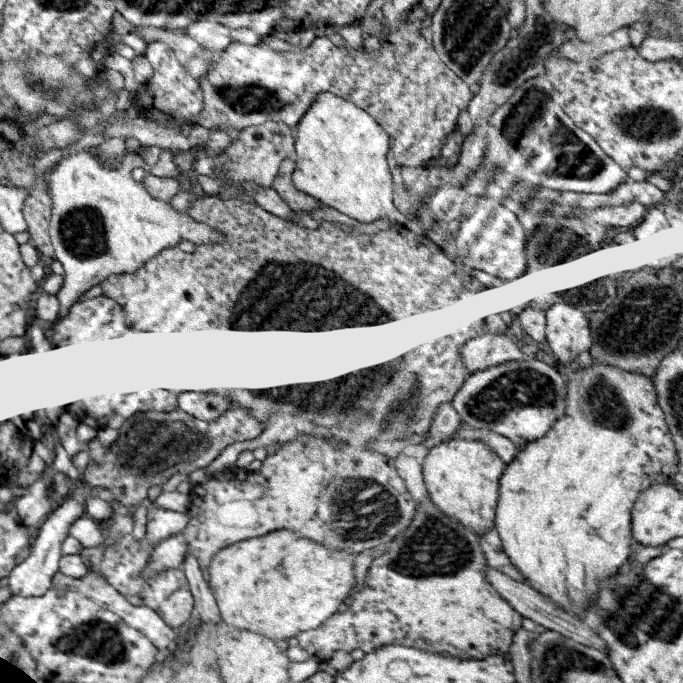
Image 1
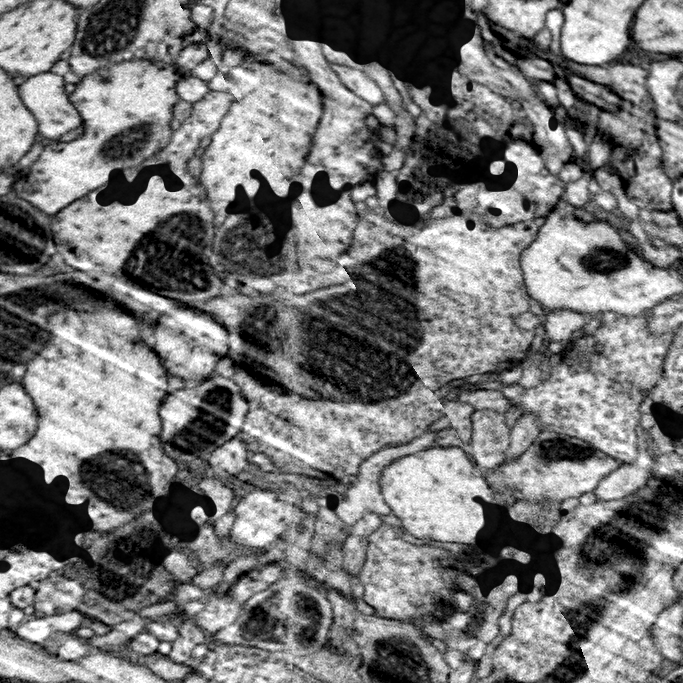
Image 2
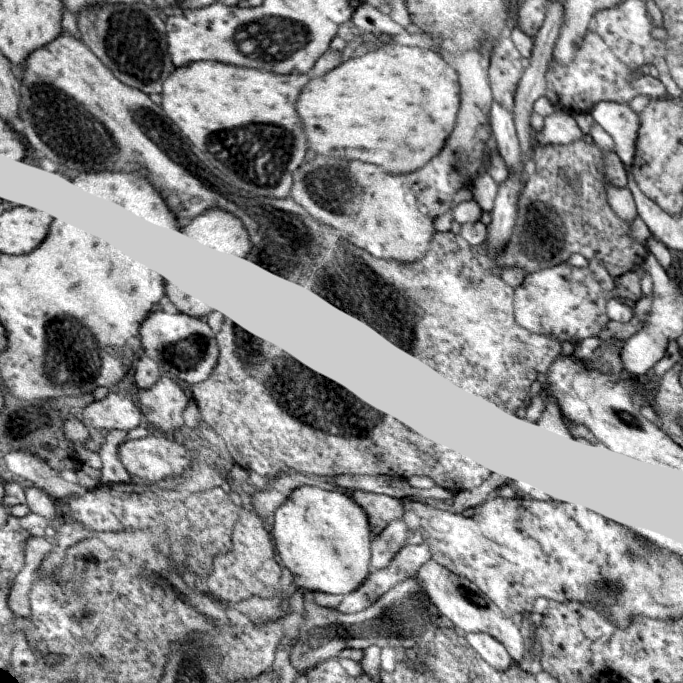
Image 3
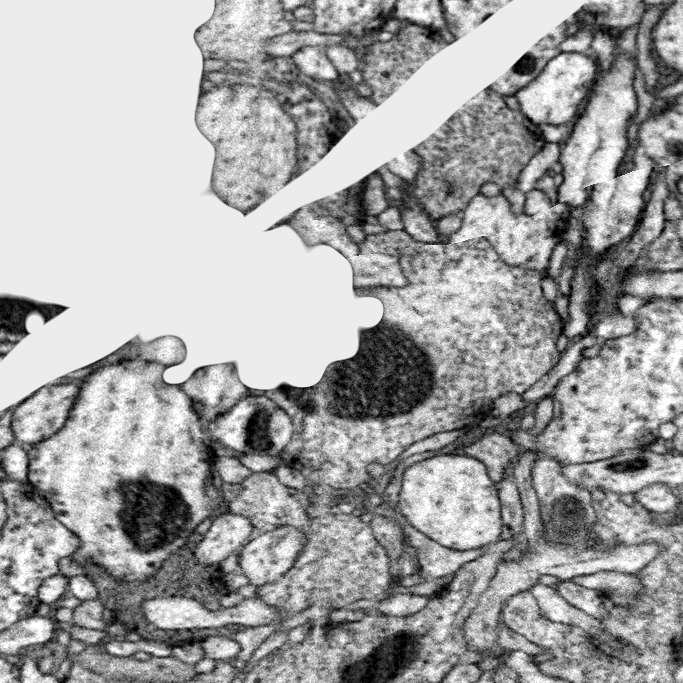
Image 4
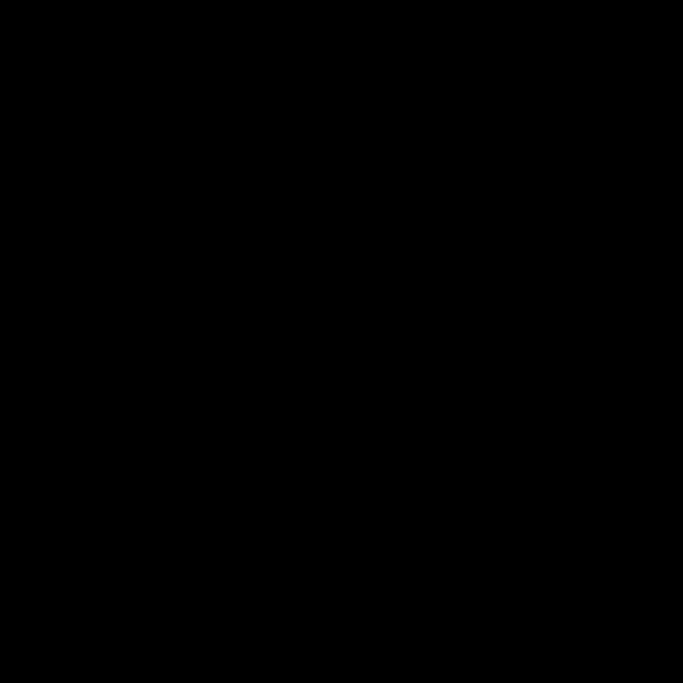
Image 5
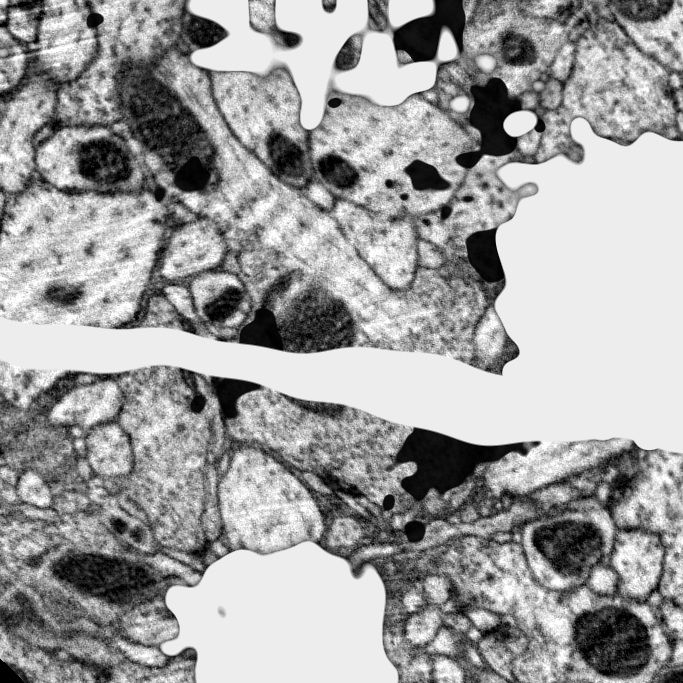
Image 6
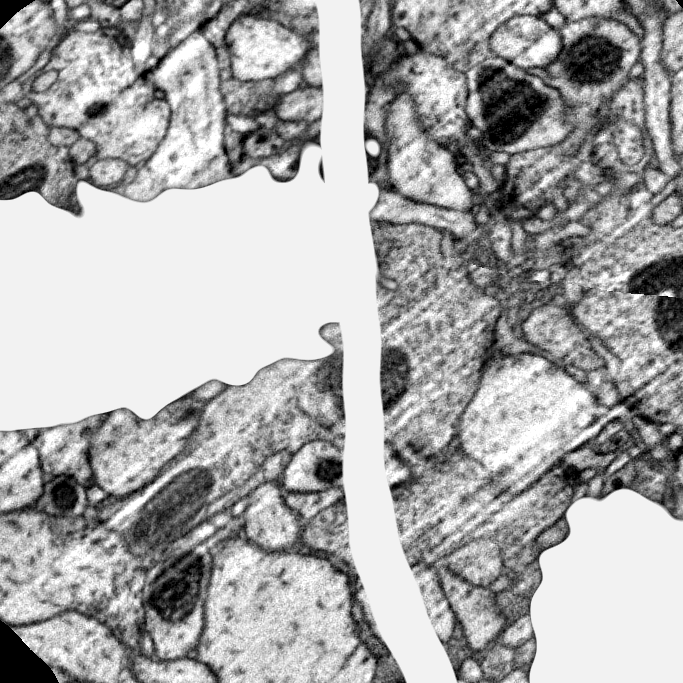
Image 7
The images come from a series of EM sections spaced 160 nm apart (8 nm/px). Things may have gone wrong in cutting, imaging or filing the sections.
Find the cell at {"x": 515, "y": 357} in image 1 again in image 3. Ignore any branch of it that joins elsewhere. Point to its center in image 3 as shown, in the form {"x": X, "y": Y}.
{"x": 162, "y": 405}

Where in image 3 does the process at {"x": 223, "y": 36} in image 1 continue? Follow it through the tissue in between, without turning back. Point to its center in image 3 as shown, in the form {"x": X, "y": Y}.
{"x": 495, "y": 654}

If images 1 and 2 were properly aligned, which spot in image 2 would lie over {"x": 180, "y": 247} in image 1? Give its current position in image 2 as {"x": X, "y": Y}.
{"x": 508, "y": 302}

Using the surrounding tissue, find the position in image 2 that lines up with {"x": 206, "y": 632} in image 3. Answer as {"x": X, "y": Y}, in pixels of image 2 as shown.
{"x": 387, "y": 641}

